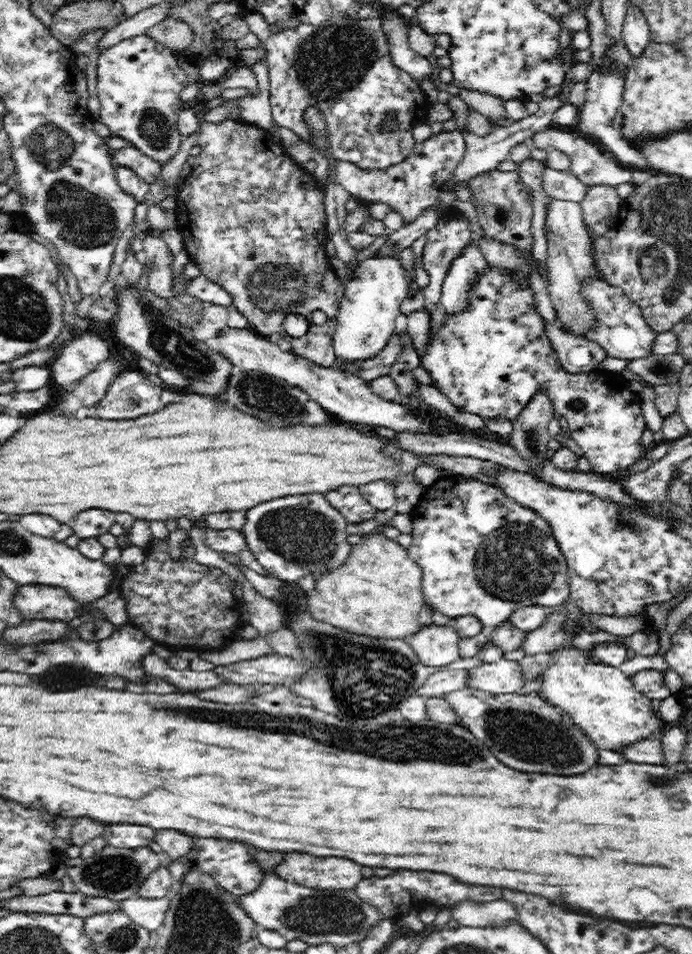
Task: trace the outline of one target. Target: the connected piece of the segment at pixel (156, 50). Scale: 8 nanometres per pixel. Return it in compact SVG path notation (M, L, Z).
M146 34L124 38L118 44L104 48L97 58L96 92L101 108L98 120L109 128L113 136L128 140L142 154L160 164L170 160L178 152L178 147L182 142L182 135L177 127L177 118L180 109L185 104L181 102L179 94L191 82L188 81L188 75L182 67L178 65L177 59L177 53L171 48Z

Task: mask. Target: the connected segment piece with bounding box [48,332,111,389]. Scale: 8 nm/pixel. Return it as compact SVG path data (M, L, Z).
M79 332L74 342L62 346L56 357L49 363L51 384L53 384L56 389L68 388L68 386L72 386L72 383L76 382L76 380L81 381L101 362L108 360L110 357L110 345L108 342L97 335L90 335L88 332Z

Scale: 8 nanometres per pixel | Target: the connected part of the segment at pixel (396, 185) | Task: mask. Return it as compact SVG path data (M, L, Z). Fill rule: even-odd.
M457 130L440 131L424 141L417 142L402 163L393 164L383 170L369 171L346 161L337 161L334 181L356 199L384 203L398 212L408 224L416 221L428 208L440 200L446 182L465 155L465 141Z

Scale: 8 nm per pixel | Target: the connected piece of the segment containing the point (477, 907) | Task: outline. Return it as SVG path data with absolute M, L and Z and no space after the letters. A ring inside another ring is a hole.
M463 900L464 904L451 907L452 920L459 926L482 928L504 928L510 921L518 921L516 907L506 900L493 900L492 904L476 904L476 901Z

